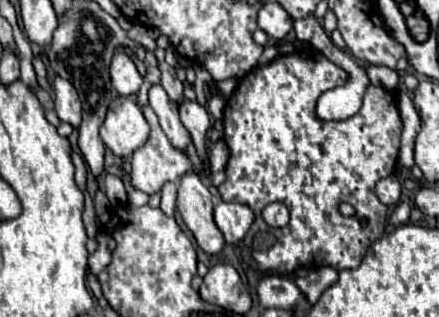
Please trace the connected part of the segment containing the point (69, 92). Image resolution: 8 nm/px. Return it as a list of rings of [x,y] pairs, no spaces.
[[[56,77],[54,79],[54,95],[56,95],[54,109],[56,109],[58,117],[64,123],[78,127],[82,121],[82,105],[80,105],[80,99],[78,99],[74,85],[64,77]]]

